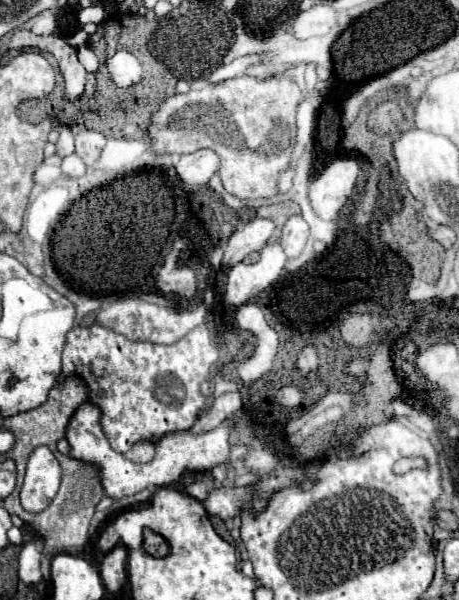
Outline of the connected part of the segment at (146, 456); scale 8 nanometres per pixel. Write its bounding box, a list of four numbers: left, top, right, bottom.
[125,441,155,463]

